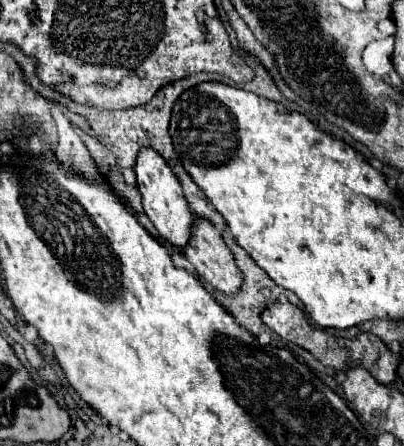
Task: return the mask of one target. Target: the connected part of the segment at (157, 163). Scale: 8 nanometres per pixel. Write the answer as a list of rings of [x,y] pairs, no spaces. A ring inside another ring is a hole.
[[[141,148],[135,162],[135,174],[137,174],[137,188],[143,198],[143,210],[157,228],[159,236],[167,238],[171,244],[183,248],[191,236],[191,226],[195,222],[193,212],[187,206],[187,200],[183,196],[181,184],[169,164],[153,150],[153,148]]]

